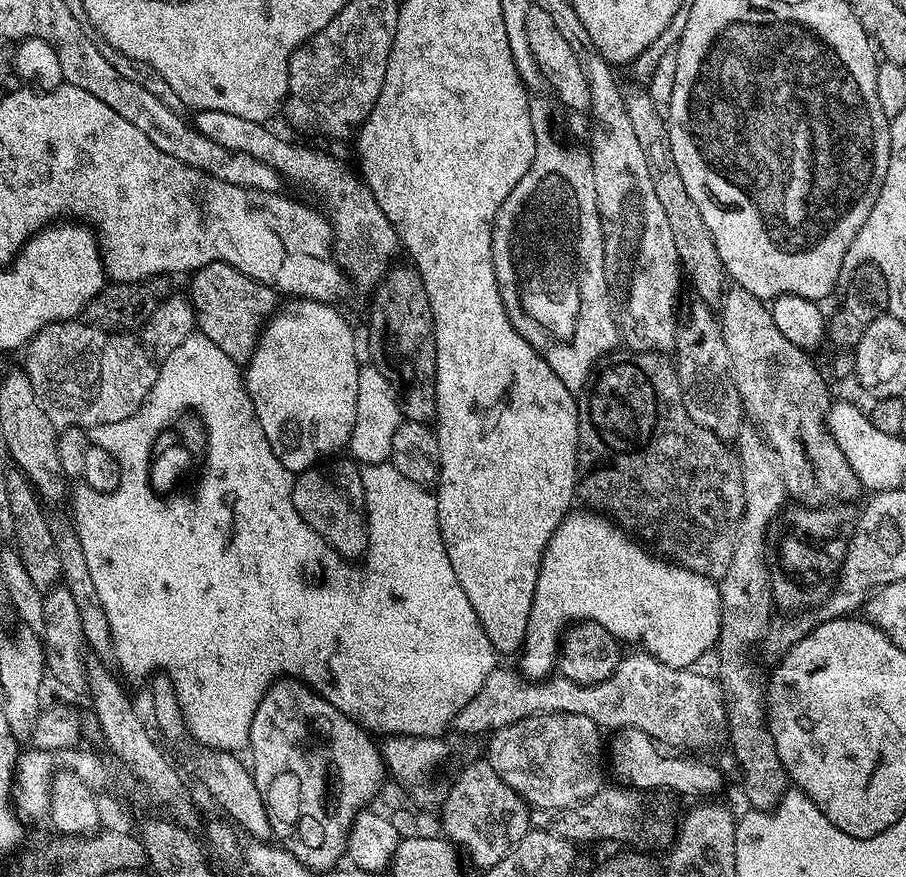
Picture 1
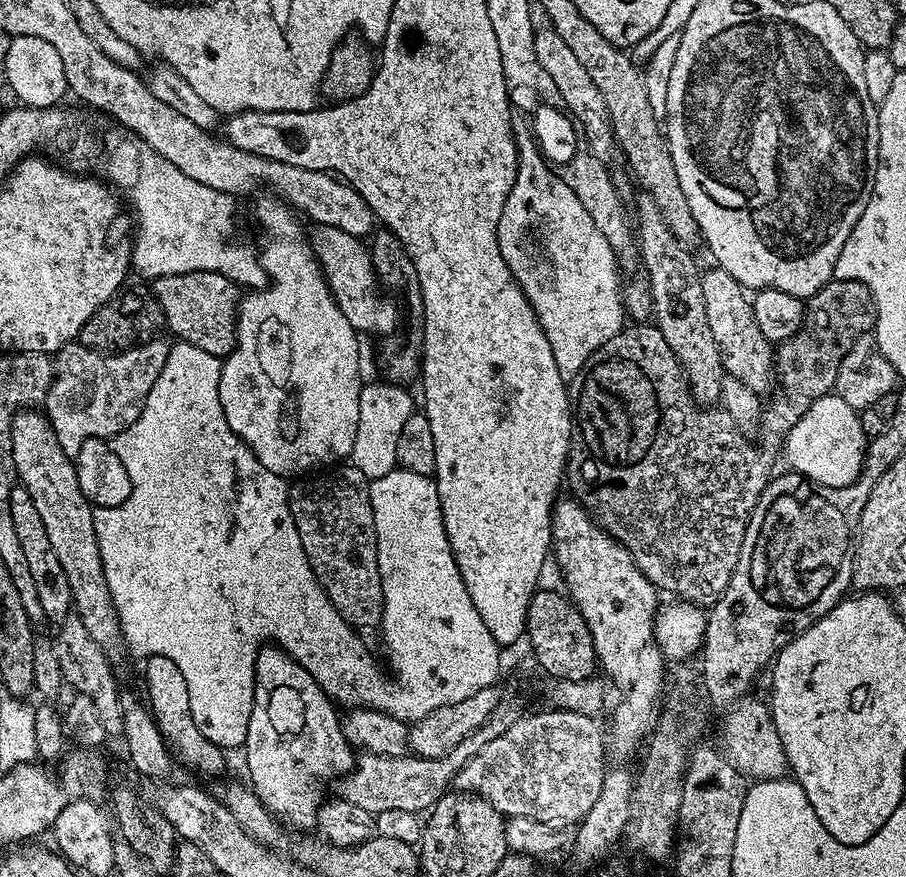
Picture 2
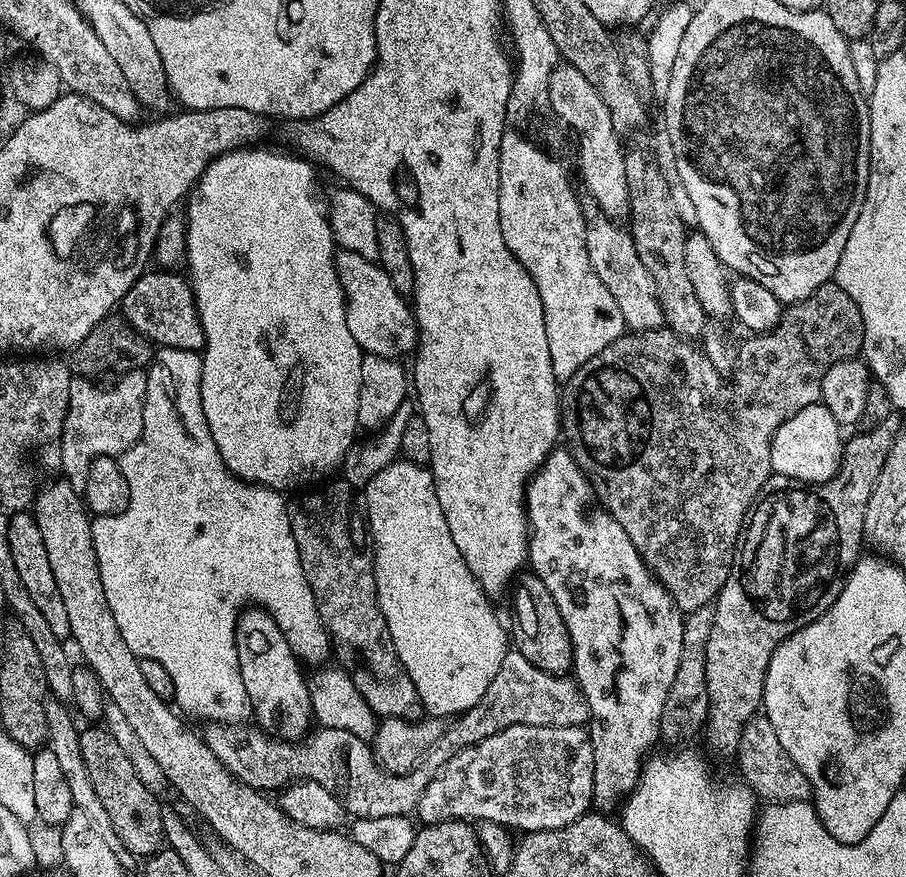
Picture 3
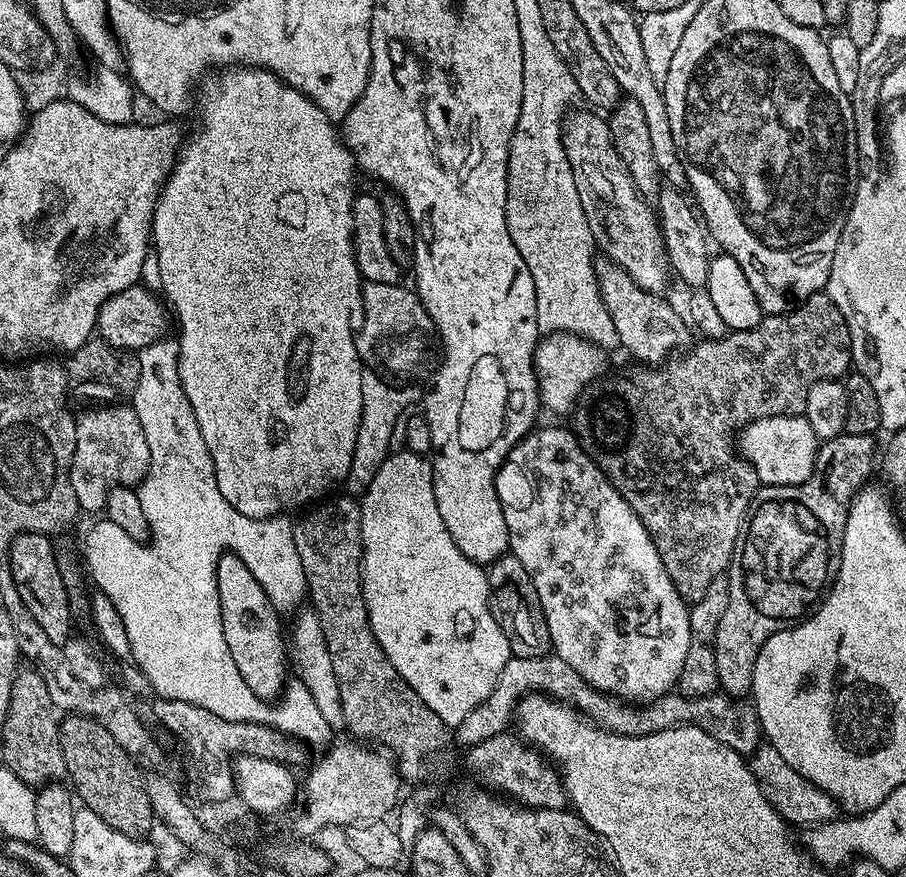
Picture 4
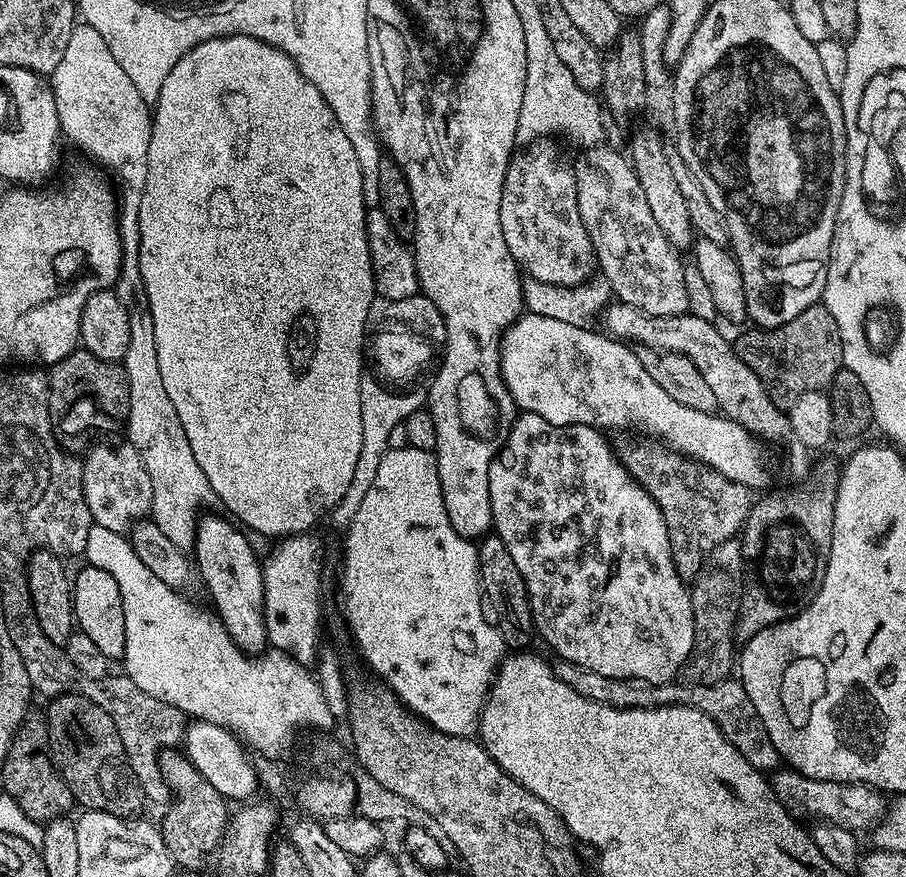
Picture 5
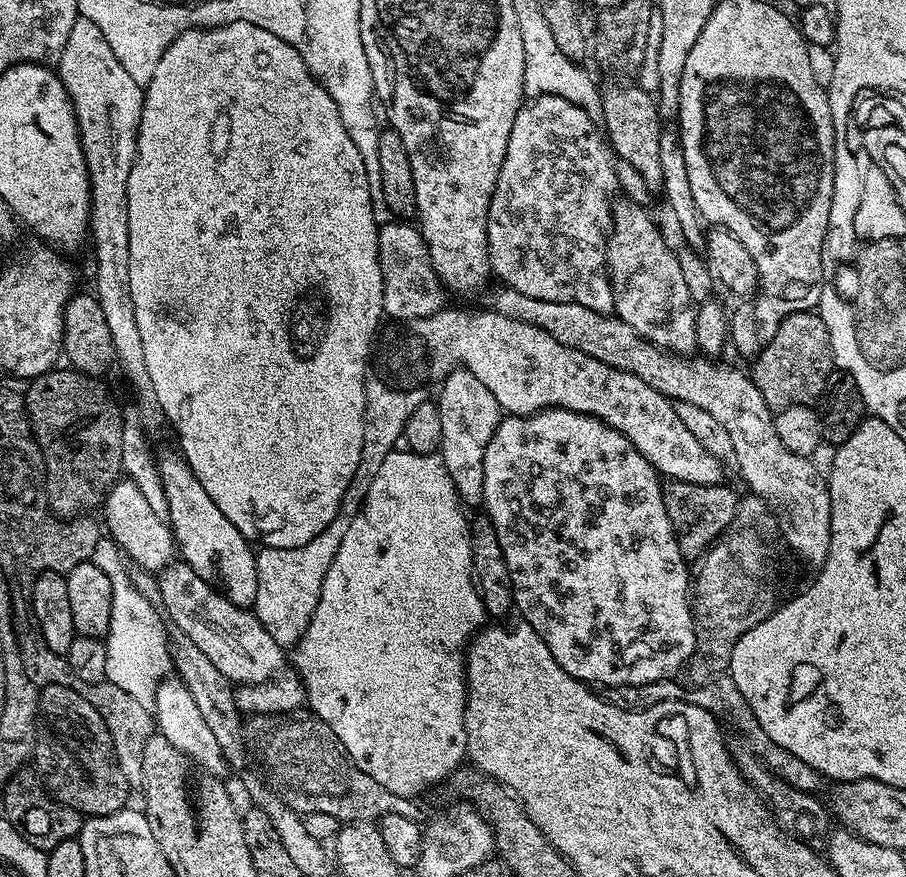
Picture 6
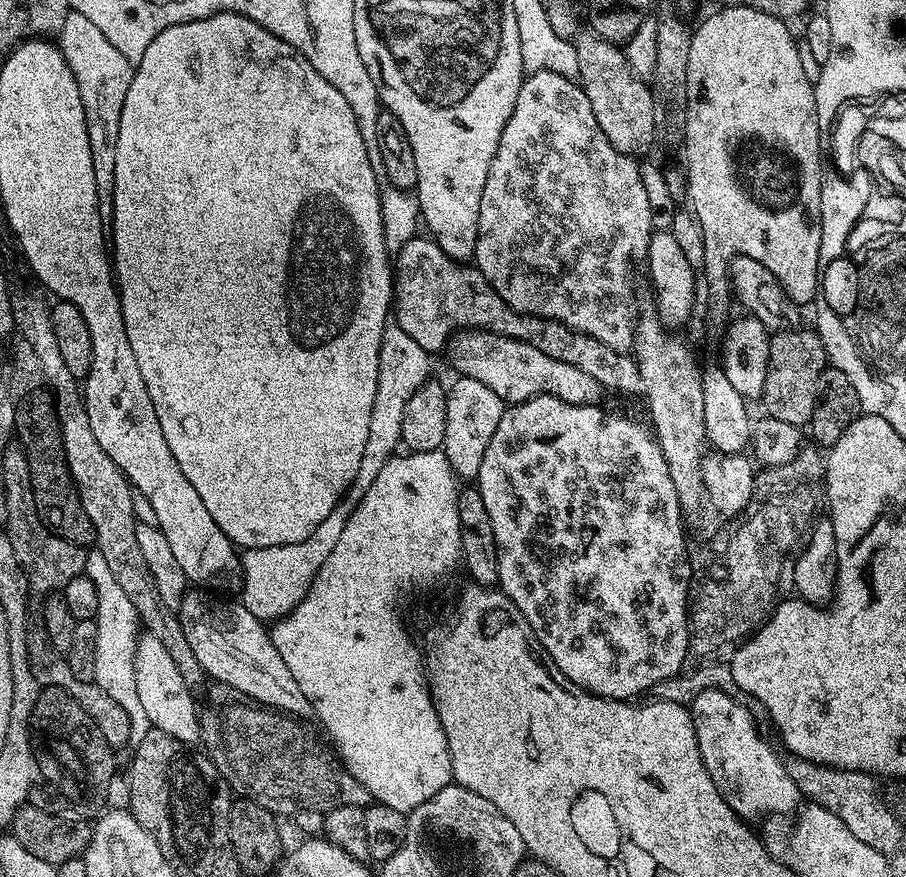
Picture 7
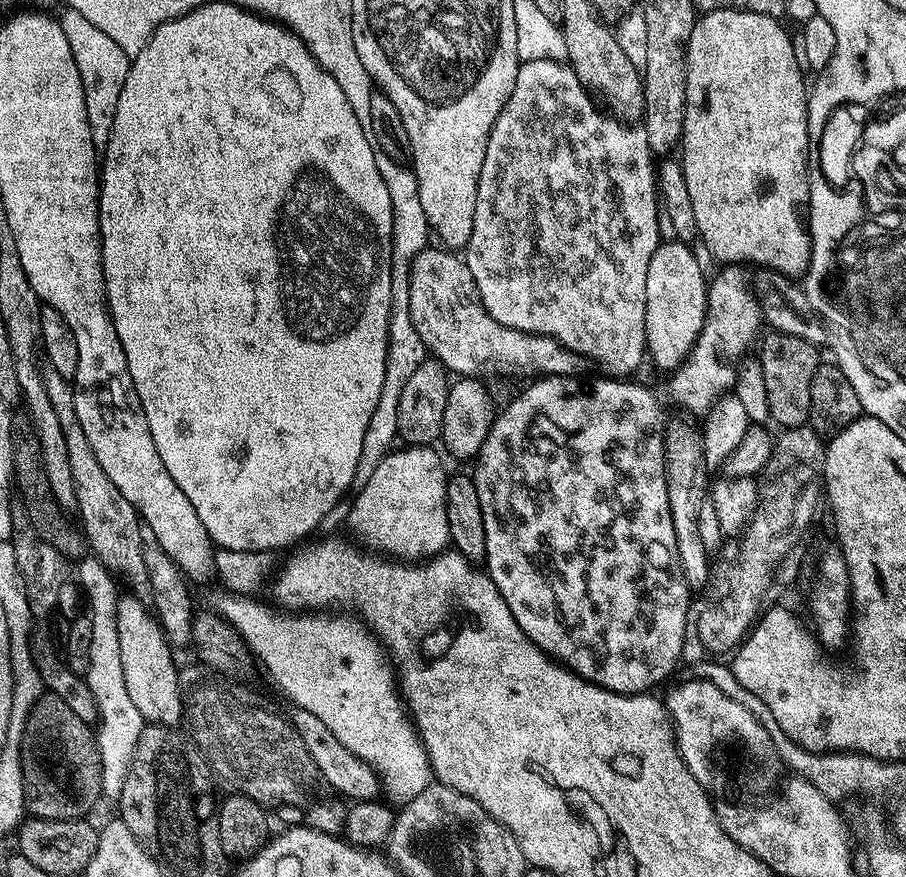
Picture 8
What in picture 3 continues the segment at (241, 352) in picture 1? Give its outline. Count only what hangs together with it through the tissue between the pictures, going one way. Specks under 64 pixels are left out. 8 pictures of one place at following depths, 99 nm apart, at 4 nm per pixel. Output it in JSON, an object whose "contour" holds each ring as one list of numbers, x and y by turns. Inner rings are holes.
{"contour":[[172,270,145,271,134,286,124,295,122,301,123,319,136,332,141,332,147,340,160,348,181,348,200,352,204,347,204,331,200,316,196,312,196,299,191,283]]}

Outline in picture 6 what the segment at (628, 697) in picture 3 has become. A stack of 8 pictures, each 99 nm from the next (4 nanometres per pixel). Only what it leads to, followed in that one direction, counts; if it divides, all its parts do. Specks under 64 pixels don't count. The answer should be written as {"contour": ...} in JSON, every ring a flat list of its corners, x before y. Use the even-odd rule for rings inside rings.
{"contour":[[546,408,530,416,505,415,494,430,484,451,483,511,498,530,498,542,502,542,502,554,510,570,512,598,515,611,524,615,523,623,532,628,546,642,550,654,576,680,589,686,604,684,605,689,631,684,658,682,675,677,676,671,696,652,696,631,692,621,690,599,690,564,680,552,676,535,666,510,662,477,654,465,618,430,604,424,596,416,571,412,565,408]]}

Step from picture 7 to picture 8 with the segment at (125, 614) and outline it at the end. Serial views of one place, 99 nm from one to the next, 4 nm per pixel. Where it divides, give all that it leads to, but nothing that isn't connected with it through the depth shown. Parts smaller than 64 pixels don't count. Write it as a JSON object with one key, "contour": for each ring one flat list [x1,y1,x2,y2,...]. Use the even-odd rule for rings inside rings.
{"contour":[[95,558,85,559,82,567,82,592,87,599,88,596,92,599,90,615,94,626,94,638,90,642,90,666,86,679,98,713,98,723,94,731,96,745,100,751,100,795,105,801,108,799,116,802,122,794,122,782,126,782,126,774,134,758,134,746,138,746,138,734,142,734,146,721,142,714,138,714,138,706,134,706,130,694,126,694,126,682,122,678,122,654,118,654,116,617,118,591,116,592,116,584,112,581,113,573,105,568,102,561]]}

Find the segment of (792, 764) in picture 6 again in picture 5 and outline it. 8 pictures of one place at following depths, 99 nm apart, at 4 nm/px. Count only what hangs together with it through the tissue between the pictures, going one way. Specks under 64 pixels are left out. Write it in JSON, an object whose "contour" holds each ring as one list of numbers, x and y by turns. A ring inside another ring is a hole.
{"contour":[[557,659,554,667,556,676,562,678,582,698,590,698,594,702,602,702,611,708,661,708,677,704,701,710,722,730,722,734,754,766,758,771,772,774,781,767,782,761,774,742,770,742,770,734,766,734,766,726,762,726,762,718,758,718,758,710,754,710,754,702,750,702,750,694,739,682,729,678,716,684,690,684,687,682,669,682,667,684,647,684,645,680,619,680,606,678,606,674,594,674,594,670,586,670,582,666,570,663,569,660]]}

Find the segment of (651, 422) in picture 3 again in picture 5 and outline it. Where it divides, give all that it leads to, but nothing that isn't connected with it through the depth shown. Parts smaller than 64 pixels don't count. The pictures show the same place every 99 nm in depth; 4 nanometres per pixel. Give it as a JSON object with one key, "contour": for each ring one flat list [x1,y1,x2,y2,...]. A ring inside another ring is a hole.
{"contour":[[823,303,811,304,798,318,790,318,790,322,777,328,753,327,751,331,742,333,740,341,735,341,736,353,758,374,779,408,787,410,802,394,827,389,843,365,838,322,834,322,834,314],[632,436,615,441,614,451,638,486,654,498,666,522,674,570,678,570,685,582,691,582,702,570,708,555,743,529,748,509,754,503,753,497,748,497,750,489,651,438]]}

